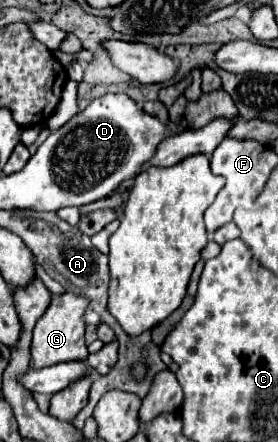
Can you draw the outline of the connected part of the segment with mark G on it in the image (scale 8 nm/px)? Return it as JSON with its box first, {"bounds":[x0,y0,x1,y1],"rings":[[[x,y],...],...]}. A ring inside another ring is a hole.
{"bounds":[30,291,88,369],"rings":[[[66,291],[62,295],[52,295],[52,301],[44,315],[36,321],[34,327],[34,339],[32,339],[32,363],[30,367],[42,369],[46,365],[56,365],[56,363],[68,363],[74,359],[86,361],[88,349],[84,343],[84,311],[88,309],[88,299],[82,295],[76,295],[72,291]]]}

